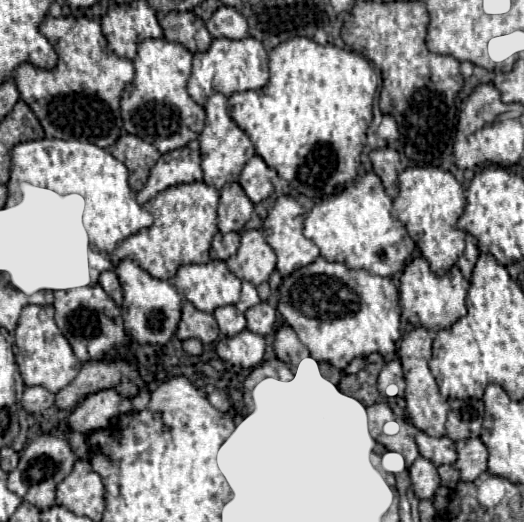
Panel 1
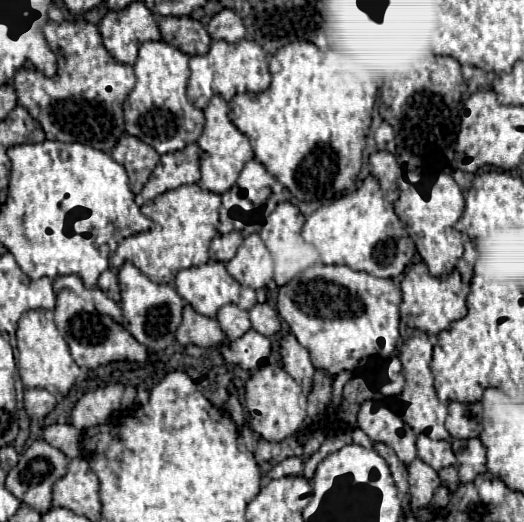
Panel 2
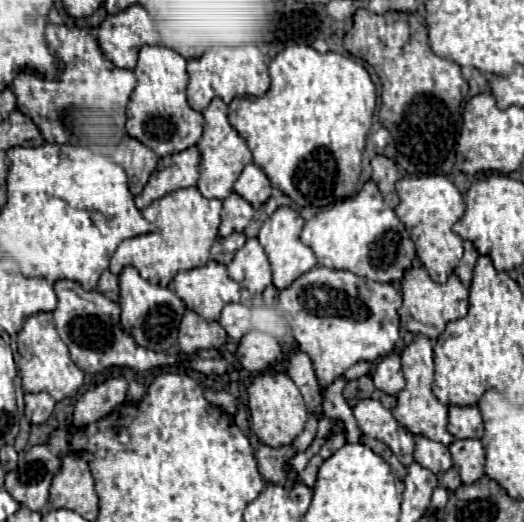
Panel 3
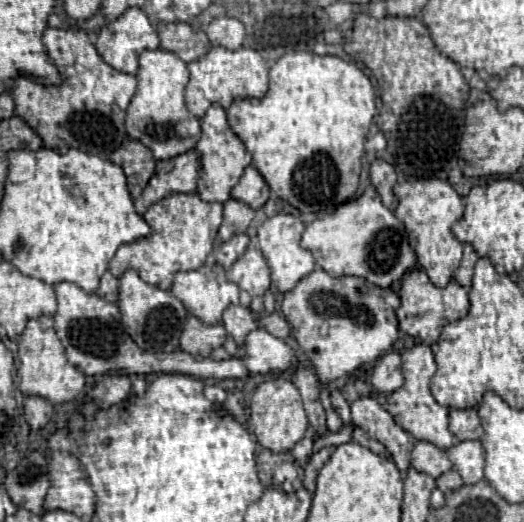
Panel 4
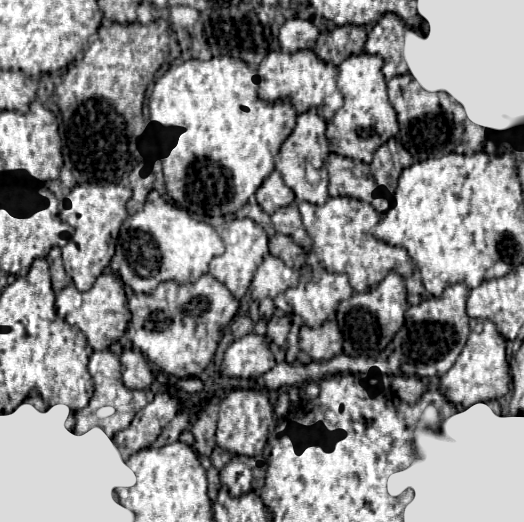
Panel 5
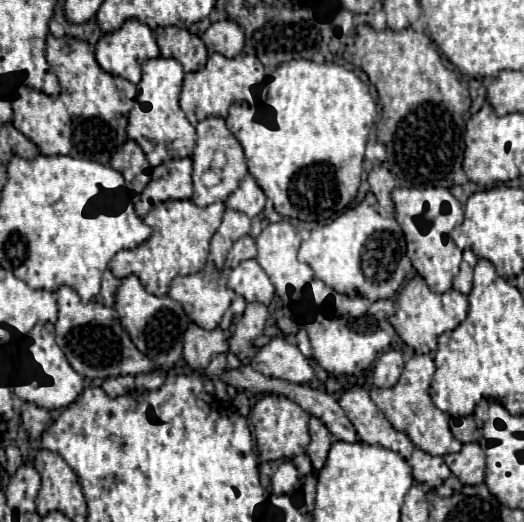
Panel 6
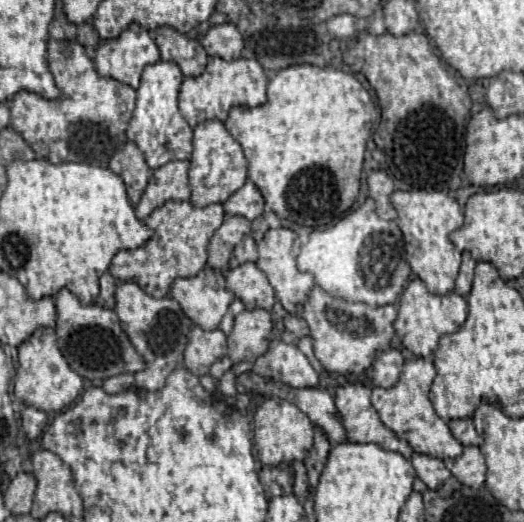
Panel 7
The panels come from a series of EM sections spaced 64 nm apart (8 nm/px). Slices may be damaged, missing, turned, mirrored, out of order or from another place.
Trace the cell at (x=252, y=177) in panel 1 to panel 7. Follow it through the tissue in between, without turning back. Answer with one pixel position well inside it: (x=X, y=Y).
(x=248, y=202)

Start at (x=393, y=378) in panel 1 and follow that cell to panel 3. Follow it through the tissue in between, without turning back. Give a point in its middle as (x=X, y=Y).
(x=389, y=378)

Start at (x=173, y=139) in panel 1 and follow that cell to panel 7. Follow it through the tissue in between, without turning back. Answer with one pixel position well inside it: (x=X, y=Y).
(x=157, y=127)

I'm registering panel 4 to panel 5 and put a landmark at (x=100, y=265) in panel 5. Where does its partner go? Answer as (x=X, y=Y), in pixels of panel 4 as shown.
(x=423, y=265)

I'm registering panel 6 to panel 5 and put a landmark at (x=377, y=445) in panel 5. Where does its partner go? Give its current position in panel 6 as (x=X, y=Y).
(x=146, y=445)

